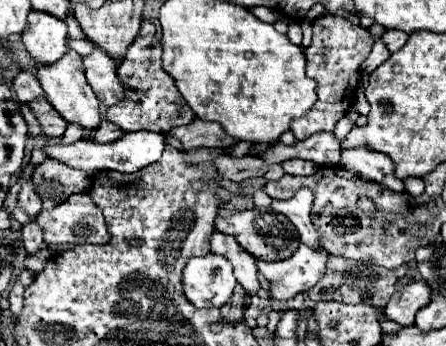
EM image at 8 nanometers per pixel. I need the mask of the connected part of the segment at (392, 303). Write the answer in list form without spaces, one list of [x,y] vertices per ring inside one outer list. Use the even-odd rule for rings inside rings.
[[[416,281],[396,291],[382,313],[386,319],[400,323],[402,327],[410,327],[414,325],[416,313],[428,303],[430,303],[430,287],[424,281]]]

